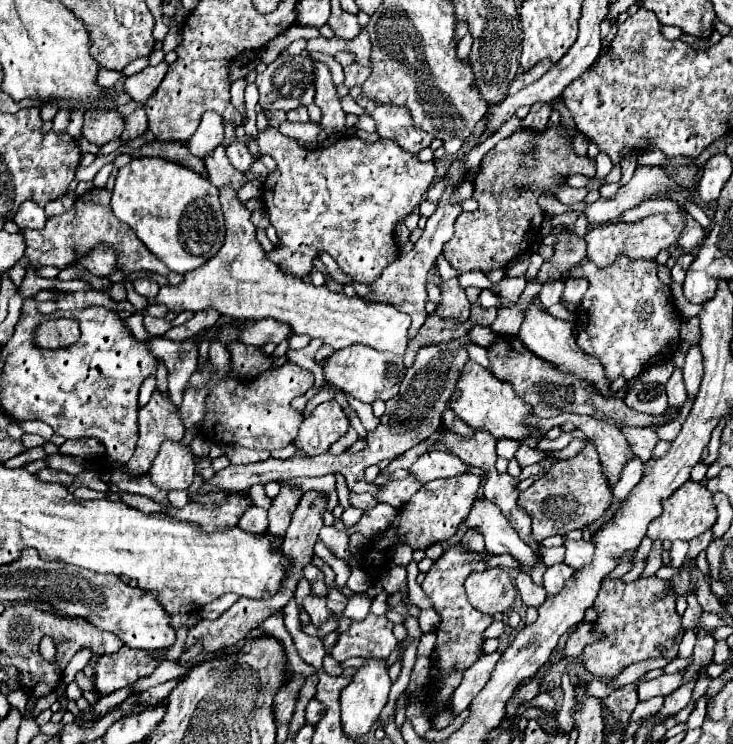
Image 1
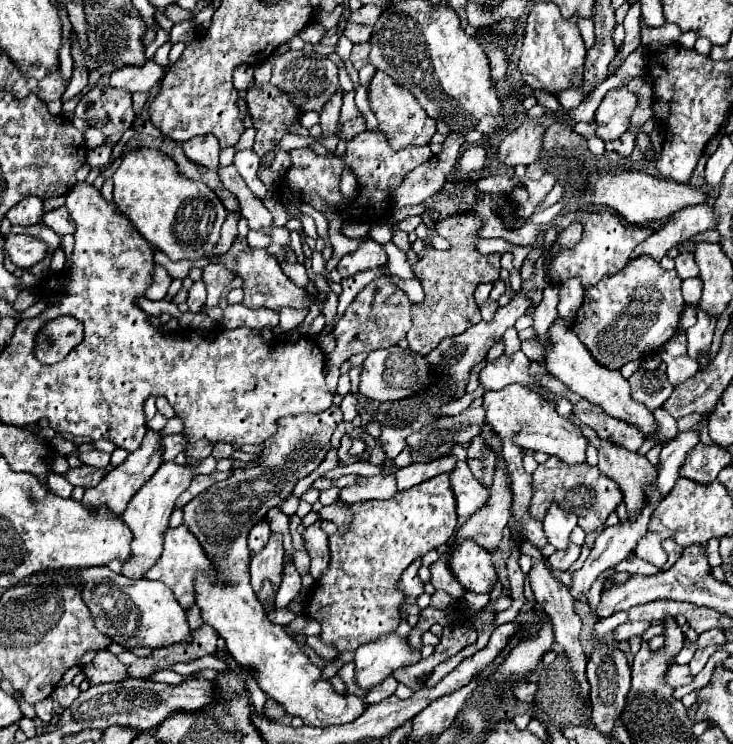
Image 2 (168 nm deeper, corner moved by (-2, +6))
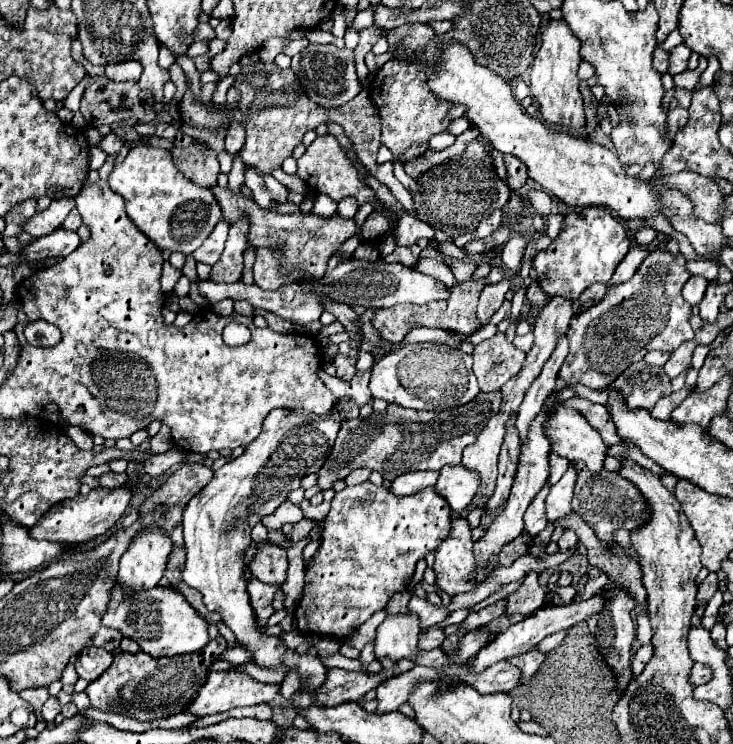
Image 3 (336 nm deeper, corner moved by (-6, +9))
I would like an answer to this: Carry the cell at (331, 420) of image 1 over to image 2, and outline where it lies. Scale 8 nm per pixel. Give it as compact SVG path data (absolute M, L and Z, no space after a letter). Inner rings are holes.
M336 405L328 407L324 413L282 417L278 421L278 433L264 443L260 465L236 469L226 481L208 487L182 507L184 525L196 535L206 555L220 571L218 585L212 585L208 577L196 579L196 605L202 609L204 623L212 625L224 637L228 653L240 665L256 673L262 691L282 703L288 715L302 717L304 725L310 727L350 723L366 709L366 703L356 695L334 693L330 683L322 679L320 669L298 649L296 641L292 641L282 625L268 621L248 579L250 549L246 537L248 531L266 517L270 507L282 505L298 479L312 473L322 463L330 449L330 437L340 421L342 411Z

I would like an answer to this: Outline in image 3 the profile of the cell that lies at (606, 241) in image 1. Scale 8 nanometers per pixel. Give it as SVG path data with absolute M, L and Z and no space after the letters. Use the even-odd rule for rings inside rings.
M582 208L574 210L564 220L564 230L558 238L554 238L552 246L544 252L538 252L534 258L534 270L536 280L542 288L542 292L550 298L562 296L568 300L576 300L582 290L586 290L594 282L608 282L620 264L620 260L630 250L630 234L624 230L624 226L614 220L606 208Z

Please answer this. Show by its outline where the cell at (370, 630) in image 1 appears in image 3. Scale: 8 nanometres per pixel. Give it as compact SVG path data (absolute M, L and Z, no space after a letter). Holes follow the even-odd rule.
M372 482L344 488L332 500L332 508L324 520L324 538L318 552L312 556L310 562L304 564L306 586L302 600L294 612L298 630L346 640L374 612L384 610L386 602L392 598L394 592L406 590L406 584L412 580L416 562L424 558L430 550L436 550L444 542L448 532L448 502L444 502L444 498L440 498L432 486L404 498L394 496L388 488L374 486Z

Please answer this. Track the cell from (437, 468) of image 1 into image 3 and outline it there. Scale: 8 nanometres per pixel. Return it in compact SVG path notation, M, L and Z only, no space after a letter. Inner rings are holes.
M408 472L398 476L390 488L392 488L392 494L396 496L408 496L436 484L436 478L438 478L438 472Z

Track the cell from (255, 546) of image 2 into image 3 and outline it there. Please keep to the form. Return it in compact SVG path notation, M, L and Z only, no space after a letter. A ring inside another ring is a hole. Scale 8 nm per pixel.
M260 542L260 550L250 564L252 574L266 584L282 584L286 580L286 568L286 550L274 544Z

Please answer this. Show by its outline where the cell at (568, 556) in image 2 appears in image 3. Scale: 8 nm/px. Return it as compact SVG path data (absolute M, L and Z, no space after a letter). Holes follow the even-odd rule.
M566 528L566 530L562 532L560 540L558 540L558 546L560 546L560 550L568 550L568 548L572 548L576 542L578 542L576 532L574 532L572 528Z

